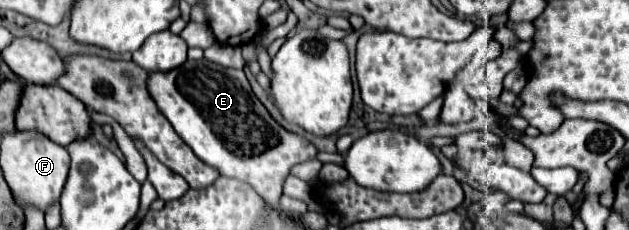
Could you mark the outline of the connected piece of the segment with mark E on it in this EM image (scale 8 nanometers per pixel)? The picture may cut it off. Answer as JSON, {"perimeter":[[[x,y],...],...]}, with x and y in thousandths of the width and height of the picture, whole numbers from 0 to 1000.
{"perimeter":[[[297,257],[291,283],[266,317],[237,317],[234,378],[250,474],[316,691],[348,735],[355,770],[377,770],[399,796],[431,891],[447,857],[463,726],[498,691],[504,665],[491,613],[453,570],[431,517],[399,396],[386,309],[361,300],[329,257]]]}

